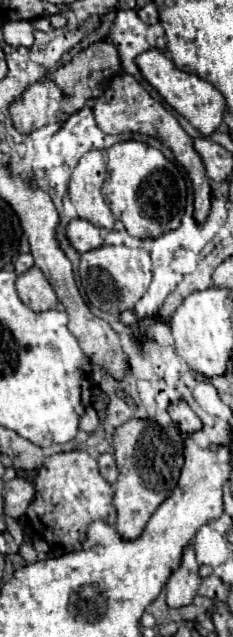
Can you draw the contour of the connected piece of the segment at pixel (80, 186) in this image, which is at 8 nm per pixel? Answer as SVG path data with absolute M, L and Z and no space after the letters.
M90 150L84 154L70 176L68 196L78 212L78 218L84 218L98 228L114 230L116 220L101 192L106 170L106 150Z

